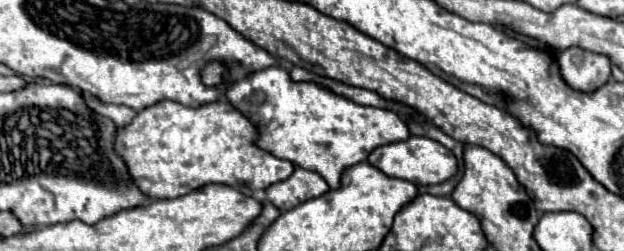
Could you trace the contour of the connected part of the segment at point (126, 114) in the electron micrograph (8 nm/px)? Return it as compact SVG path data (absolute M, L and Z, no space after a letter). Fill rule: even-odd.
M82 93L86 105L96 111L98 115L104 115L108 119L112 119L116 123L116 127L126 127L126 123L130 123L130 119L134 119L136 111L130 109L130 107L124 107L124 105L108 105L108 103L102 103L100 99L96 99L94 95L90 93Z

